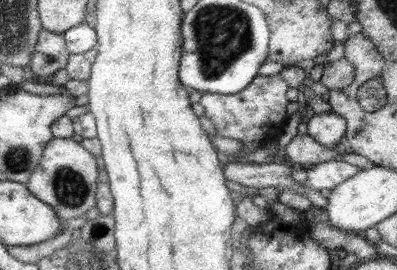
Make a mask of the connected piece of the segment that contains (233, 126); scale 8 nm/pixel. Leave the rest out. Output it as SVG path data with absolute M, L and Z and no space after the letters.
M280 74L274 76L255 76L251 83L245 86L239 93L233 95L205 94L202 93L198 103L203 107L204 116L211 121L217 135L241 142L241 148L233 157L245 156L251 151L263 147L263 143L277 139L282 133L282 128L286 123L285 105L288 100L285 97L289 84L281 79Z

